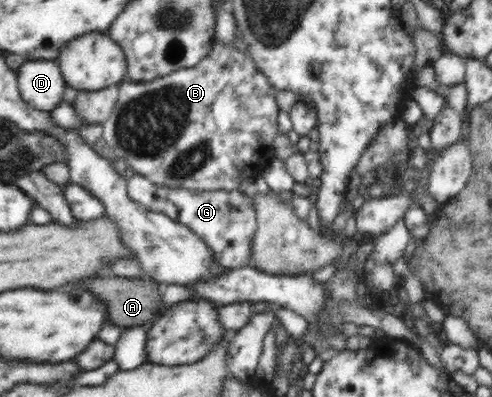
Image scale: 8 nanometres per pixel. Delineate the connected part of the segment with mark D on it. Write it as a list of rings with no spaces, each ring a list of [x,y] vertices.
[[[27,59],[16,73],[21,97],[34,109],[50,112],[62,102],[66,81],[56,60]]]

